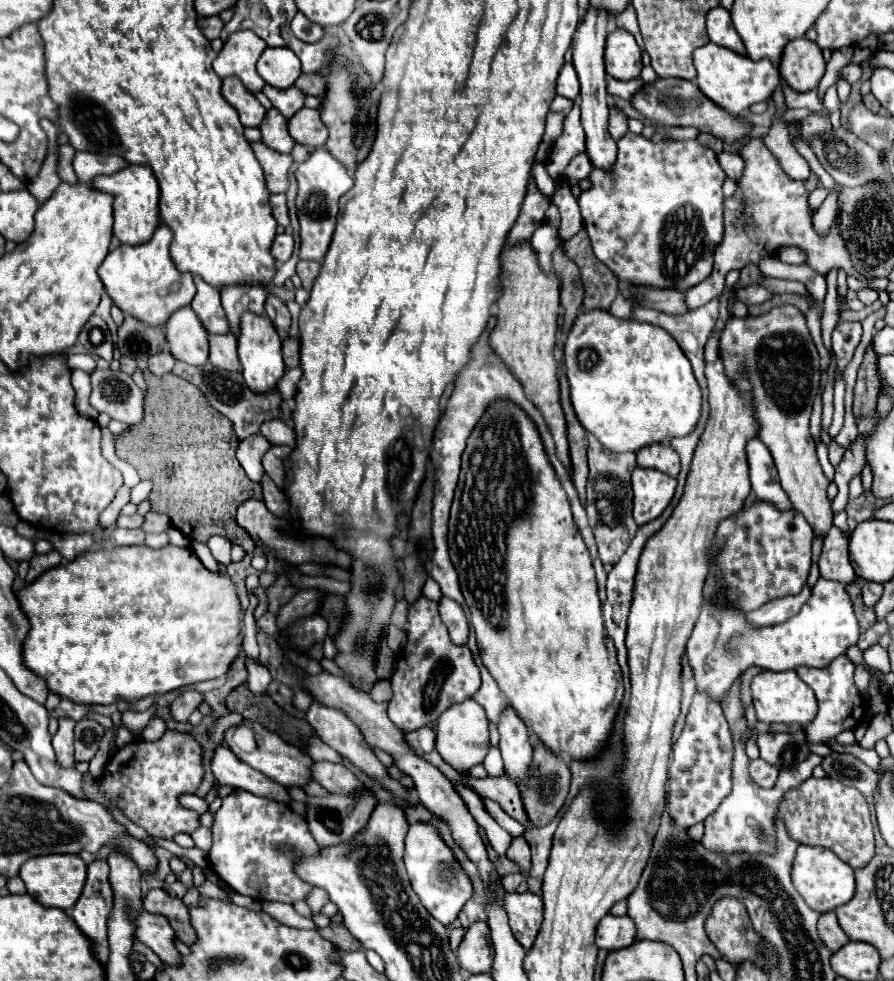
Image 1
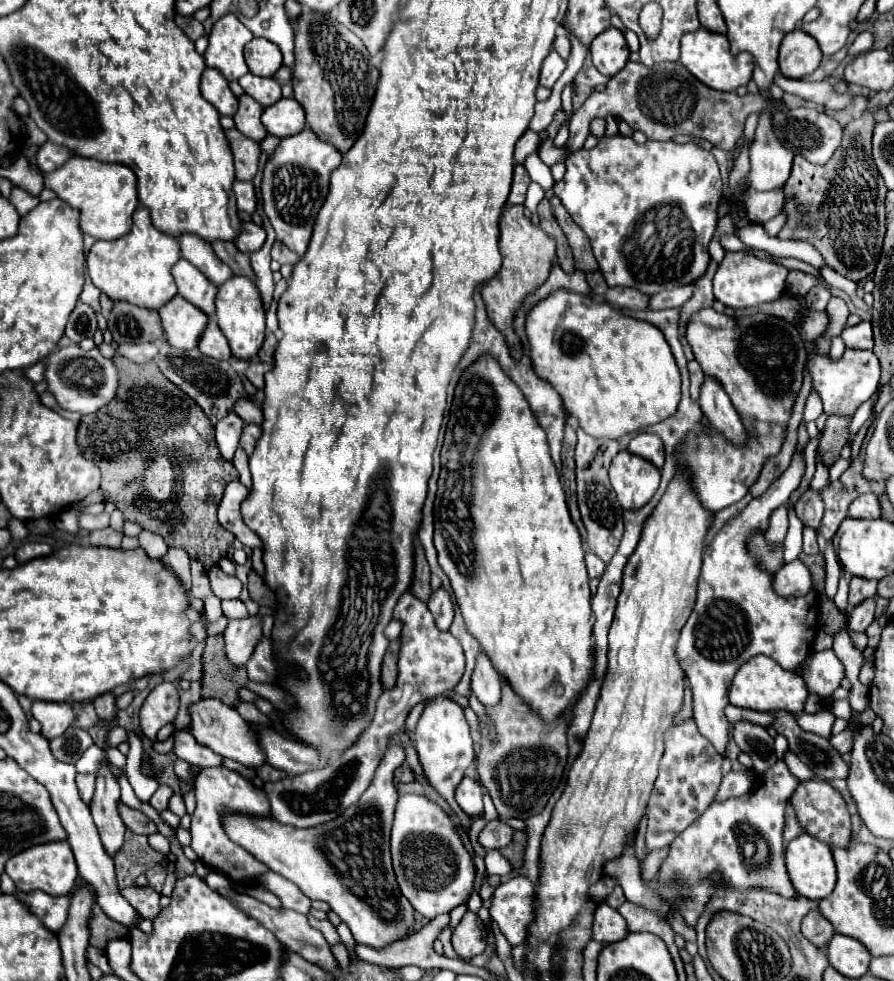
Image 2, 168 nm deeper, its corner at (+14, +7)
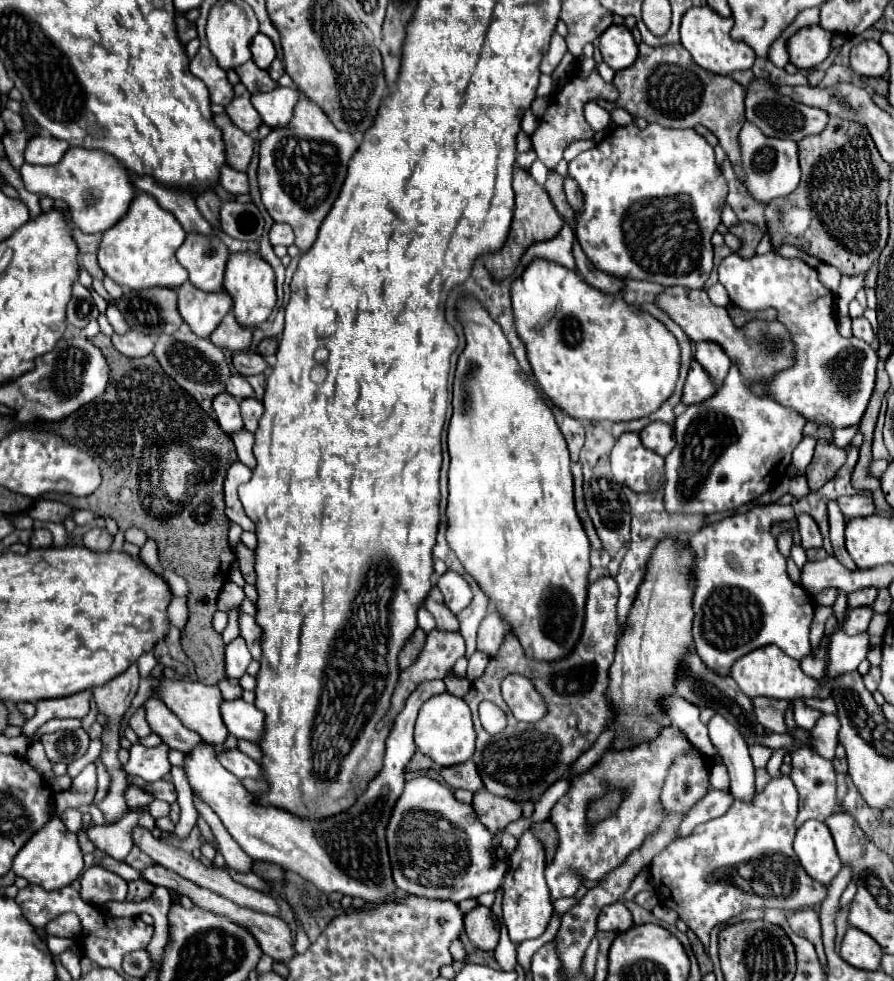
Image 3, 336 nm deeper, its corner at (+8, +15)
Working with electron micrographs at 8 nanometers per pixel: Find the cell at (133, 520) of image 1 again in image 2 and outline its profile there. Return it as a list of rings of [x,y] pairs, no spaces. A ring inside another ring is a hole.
[[[101,513],[101,515],[81,515],[79,519],[79,525],[81,529],[87,529],[87,531],[95,531],[95,529],[103,529],[109,525],[109,513]]]

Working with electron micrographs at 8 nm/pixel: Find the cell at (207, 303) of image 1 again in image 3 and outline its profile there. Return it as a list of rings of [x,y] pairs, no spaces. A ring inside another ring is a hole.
[[[189,233],[187,239],[183,241],[183,245],[177,249],[177,261],[189,271],[189,281],[203,291],[221,291],[223,289],[227,257],[229,257],[229,249],[217,233],[211,233],[211,237],[203,235],[203,233]]]

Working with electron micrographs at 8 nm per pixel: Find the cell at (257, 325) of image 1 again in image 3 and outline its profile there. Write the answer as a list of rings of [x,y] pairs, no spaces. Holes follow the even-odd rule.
[[[253,251],[229,255],[223,289],[233,297],[233,315],[245,327],[257,327],[259,323],[267,321],[273,307],[275,307],[275,301],[277,301],[277,297],[275,297],[275,271],[259,253],[253,253]]]

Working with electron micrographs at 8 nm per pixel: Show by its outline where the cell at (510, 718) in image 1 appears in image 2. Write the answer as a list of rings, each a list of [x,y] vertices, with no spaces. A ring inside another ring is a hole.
[[[487,655],[477,657],[477,667],[471,677],[471,689],[485,707],[493,707],[501,699],[501,681]]]

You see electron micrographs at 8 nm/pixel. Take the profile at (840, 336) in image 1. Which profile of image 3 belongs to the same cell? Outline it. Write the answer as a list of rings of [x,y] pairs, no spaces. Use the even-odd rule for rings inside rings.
[[[733,363],[731,369],[729,369],[727,379],[725,379],[725,383],[723,383],[723,387],[719,389],[719,393],[717,393],[715,397],[703,401],[701,405],[691,405],[691,407],[687,407],[687,411],[675,419],[675,427],[673,427],[673,429],[675,429],[675,441],[677,441],[677,445],[675,445],[675,449],[665,457],[667,481],[665,481],[663,491],[665,491],[665,509],[667,509],[667,513],[669,513],[669,515],[675,515],[675,513],[681,513],[681,515],[695,515],[695,513],[711,515],[711,513],[723,513],[723,511],[731,511],[731,509],[737,509],[737,507],[741,507],[741,505],[753,503],[757,497],[761,497],[761,495],[771,487],[771,483],[773,483],[775,479],[783,477],[785,469],[787,469],[789,463],[791,463],[791,453],[793,453],[793,449],[795,449],[797,443],[803,439],[801,431],[803,431],[805,423],[807,423],[807,421],[795,410],[783,407],[783,405],[775,403],[773,399],[753,395],[753,393],[749,391],[749,387],[743,385],[739,367]]]

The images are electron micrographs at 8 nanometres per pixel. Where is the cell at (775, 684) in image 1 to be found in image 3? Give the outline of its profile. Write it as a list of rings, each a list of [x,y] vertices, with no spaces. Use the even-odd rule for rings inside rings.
[[[767,645],[763,649],[755,649],[743,657],[739,657],[739,661],[735,661],[735,665],[731,665],[731,677],[737,681],[739,689],[749,697],[759,697],[759,695],[767,695],[767,697],[775,697],[775,699],[805,699],[805,697],[819,697],[826,699],[831,696],[830,687],[819,687],[817,679],[807,677],[801,667],[799,661],[787,657],[781,649],[775,649],[775,645]]]

